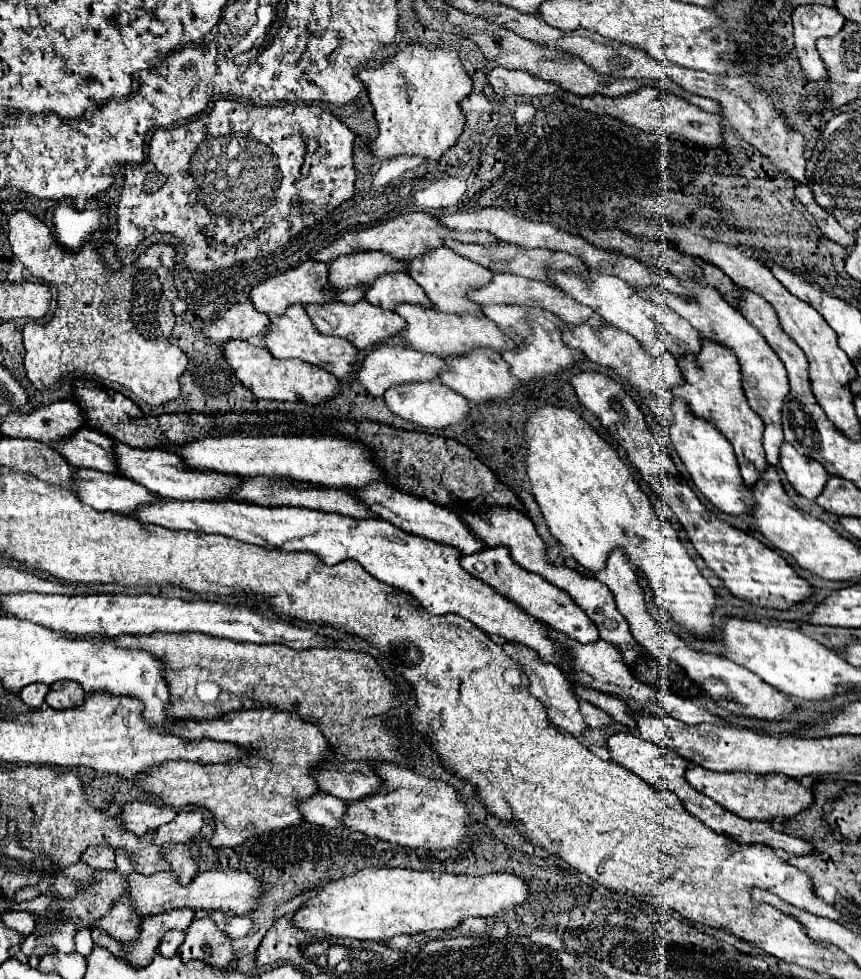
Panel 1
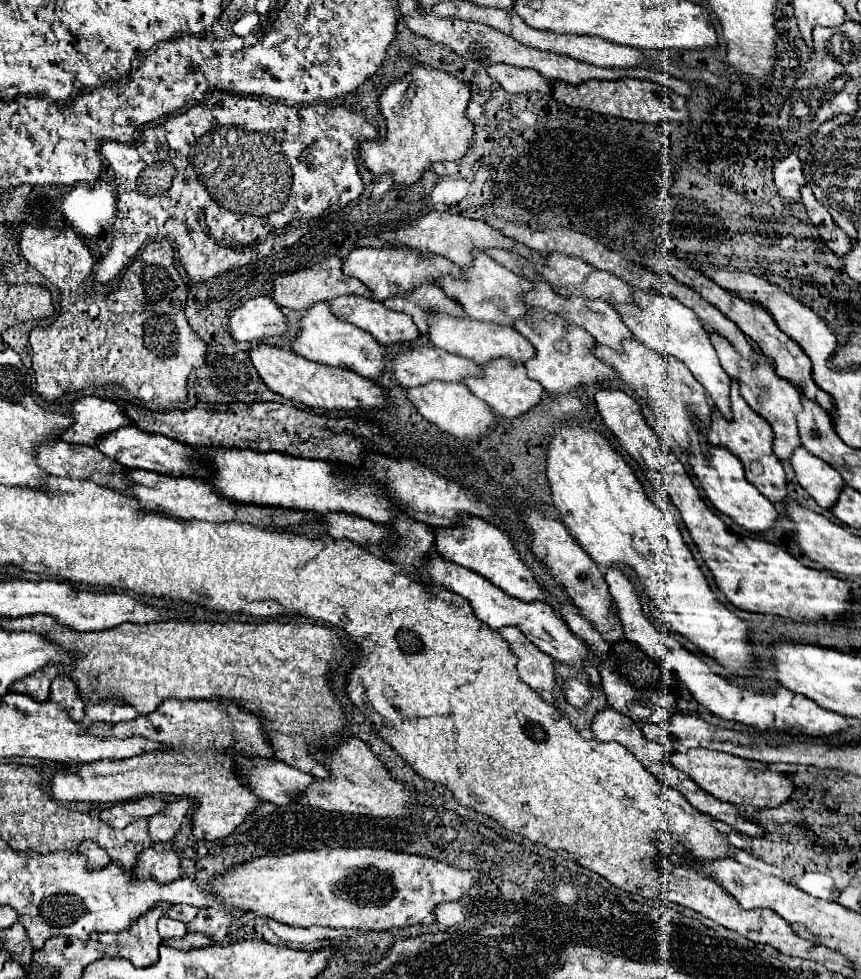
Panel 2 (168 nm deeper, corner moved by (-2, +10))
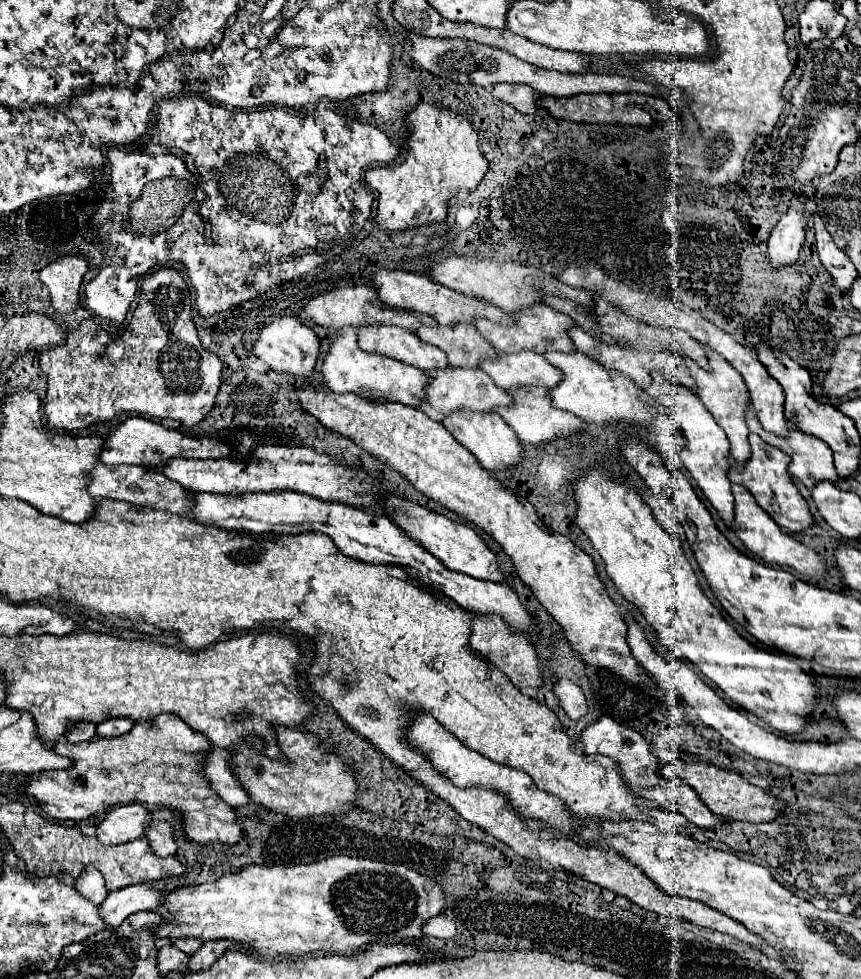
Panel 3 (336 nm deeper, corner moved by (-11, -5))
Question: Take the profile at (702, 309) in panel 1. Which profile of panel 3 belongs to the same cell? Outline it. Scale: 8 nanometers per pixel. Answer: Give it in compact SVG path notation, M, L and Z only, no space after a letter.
M752 408L746 410L746 424L748 424L750 432L762 436L764 442L768 442L768 444L780 448L782 452L786 452L786 454L792 458L788 470L790 470L790 474L792 474L794 478L798 478L806 488L814 488L818 482L824 482L824 480L826 480L826 482L832 482L832 484L838 480L838 474L836 474L836 470L834 470L834 464L832 464L832 450L830 450L822 440L816 440L814 436L808 436L808 434L800 432L800 430L794 428L794 426L790 428L790 436L788 436L788 438L774 436L774 434L766 432L766 430L760 426L760 422L758 422L758 418L756 418L756 412L754 412Z

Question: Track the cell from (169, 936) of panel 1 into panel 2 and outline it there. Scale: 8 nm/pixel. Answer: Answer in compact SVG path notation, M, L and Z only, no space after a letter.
M161 917L159 923L157 923L157 929L159 929L159 935L161 939L171 939L171 937L183 937L187 933L187 927L185 923L181 923L179 920L171 919L171 917Z

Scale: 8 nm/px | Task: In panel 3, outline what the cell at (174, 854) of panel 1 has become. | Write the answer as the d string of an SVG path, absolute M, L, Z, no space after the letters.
M134 884L122 890L110 892L106 900L100 904L102 920L110 924L110 928L118 928L130 914L140 910L154 910L162 900L162 892L150 884Z

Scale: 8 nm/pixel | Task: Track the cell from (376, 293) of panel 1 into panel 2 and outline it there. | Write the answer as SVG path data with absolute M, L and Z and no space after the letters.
M425 283L423 287L417 287L409 293L403 293L403 295L397 295L397 297L387 297L383 301L385 307L389 309L395 309L395 311L403 311L403 313L409 313L415 321L415 325L419 327L419 331L425 335L427 333L427 313L431 309L435 311L443 311L447 315L453 315L453 317L463 317L463 309L459 303L455 303L453 299L449 299L437 285L433 283Z

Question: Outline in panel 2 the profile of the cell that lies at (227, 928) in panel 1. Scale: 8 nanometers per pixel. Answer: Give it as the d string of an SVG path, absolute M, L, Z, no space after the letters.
M205 907L205 909L199 909L199 913L195 915L195 919L191 923L187 923L187 929L205 933L207 937L211 937L217 943L227 937L231 923L233 923L233 915L227 909Z

